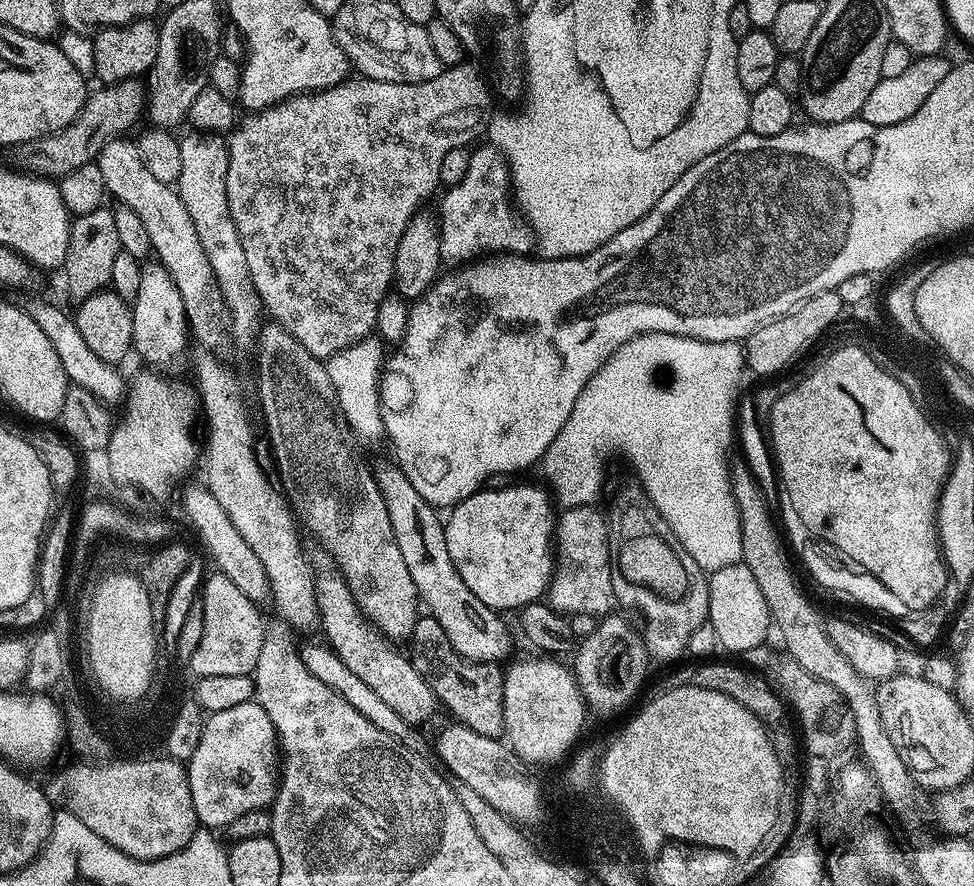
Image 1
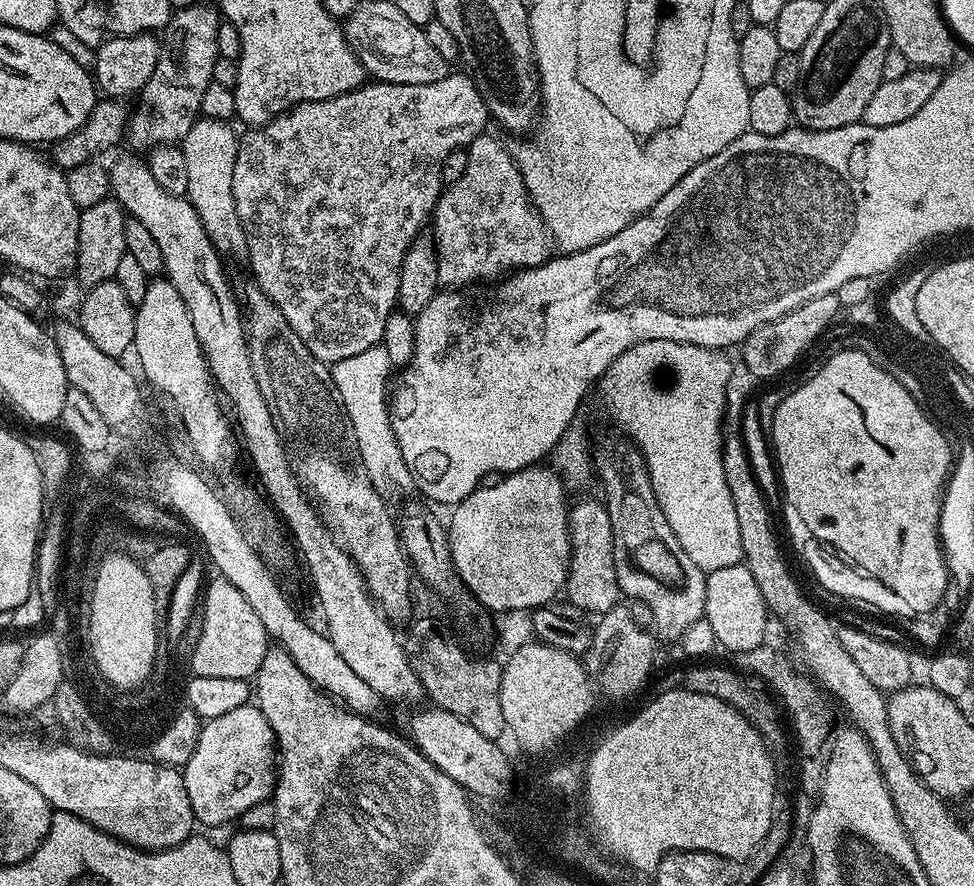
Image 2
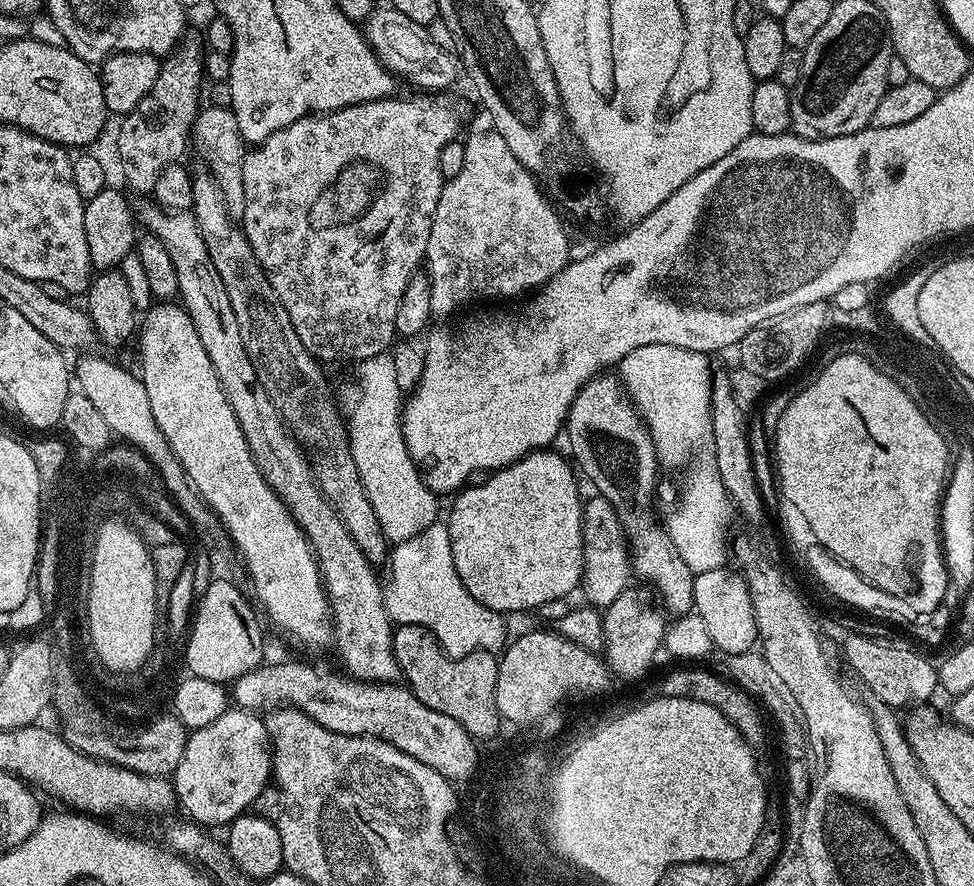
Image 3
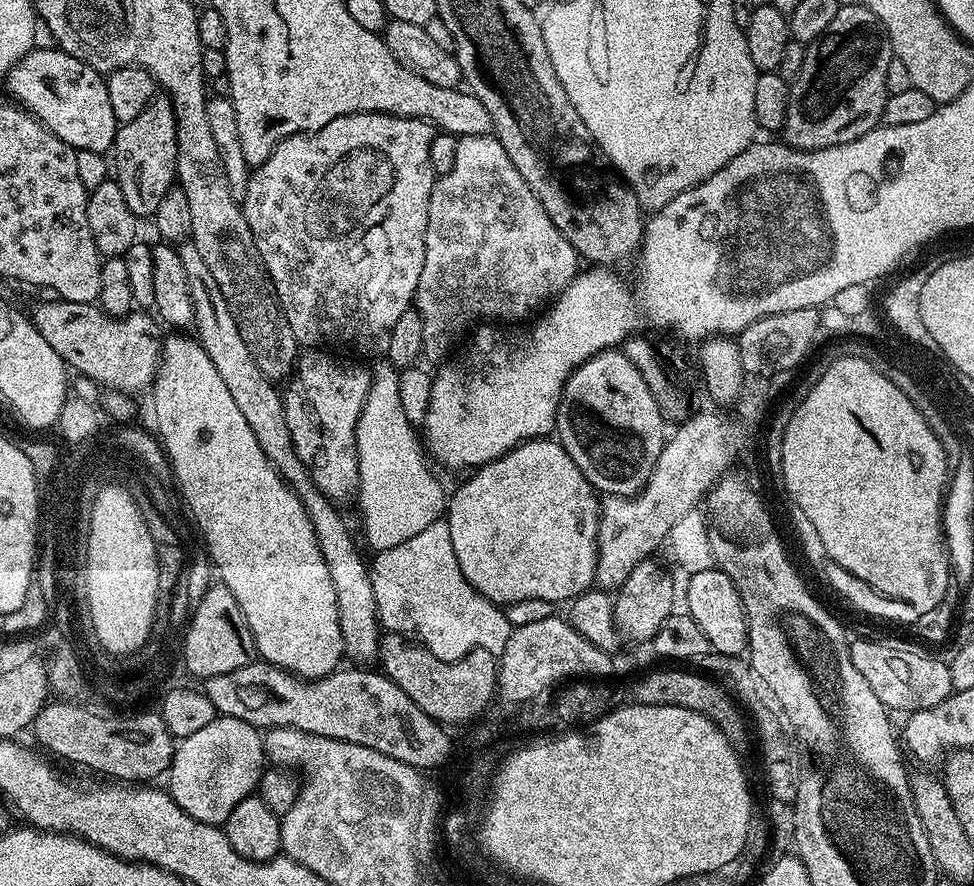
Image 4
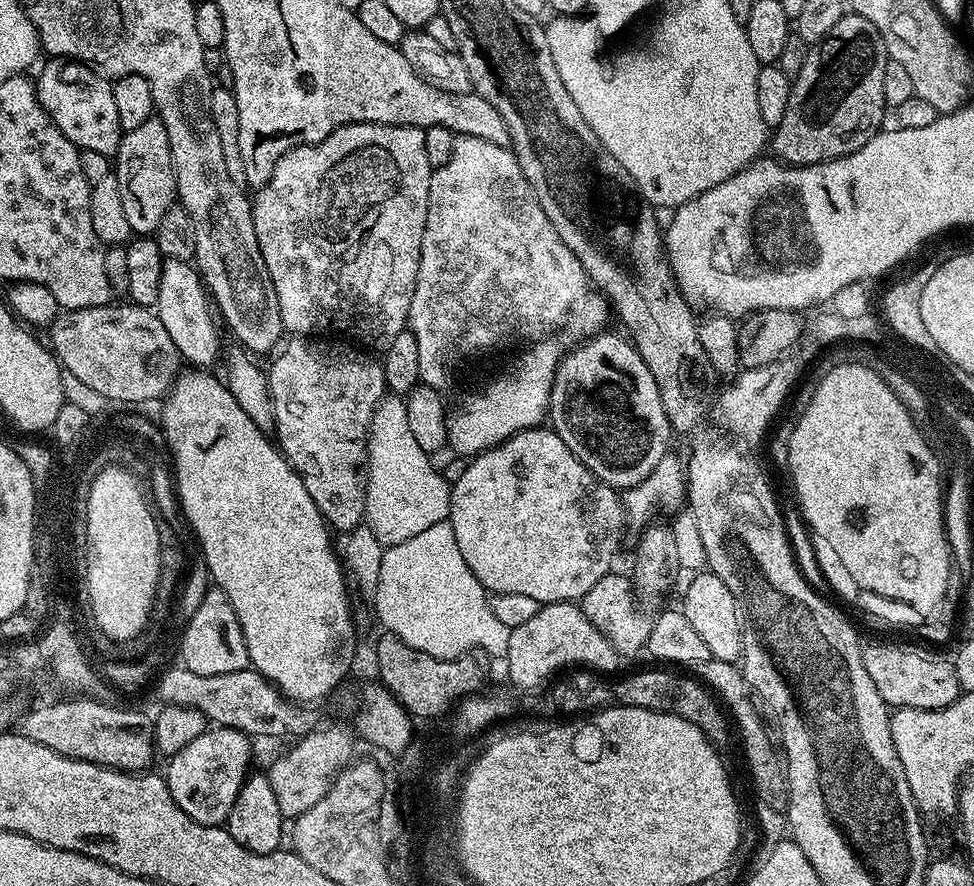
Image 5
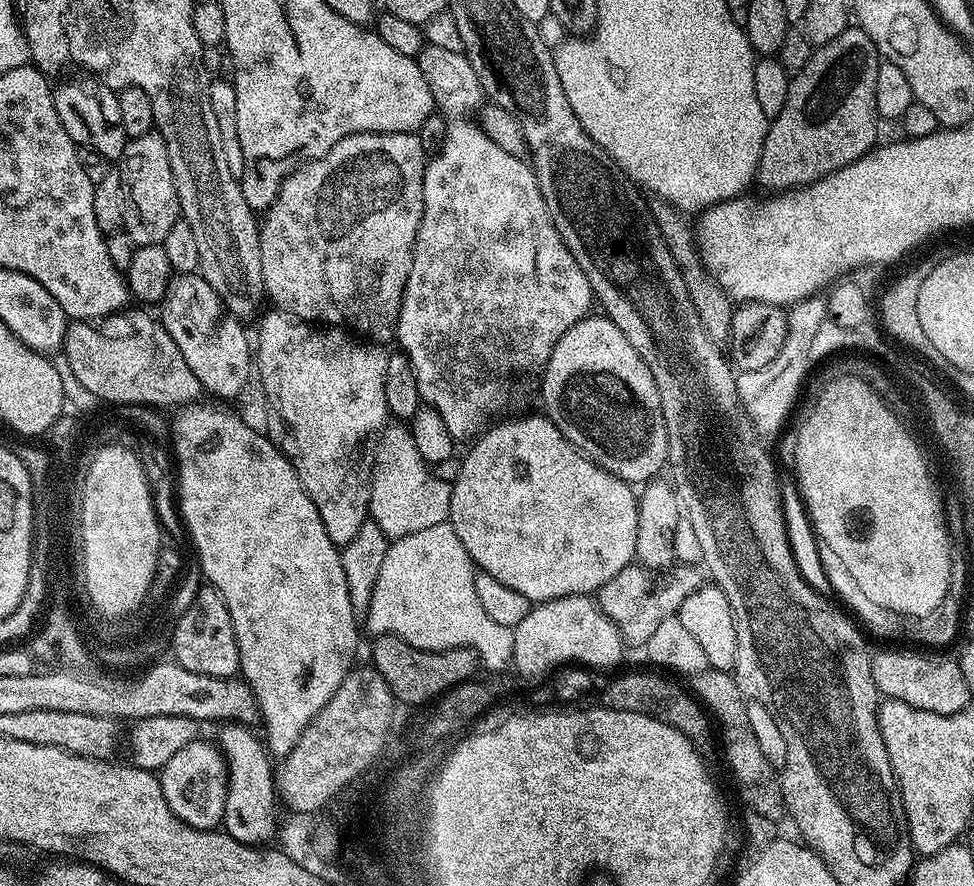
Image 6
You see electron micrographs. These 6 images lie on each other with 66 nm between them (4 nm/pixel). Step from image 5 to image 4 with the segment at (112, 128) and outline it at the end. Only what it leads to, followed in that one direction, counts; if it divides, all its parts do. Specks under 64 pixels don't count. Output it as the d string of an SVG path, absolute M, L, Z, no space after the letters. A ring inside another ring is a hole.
M33 47L8 72L6 87L7 95L20 107L25 108L46 130L50 130L62 142L66 142L77 152L94 150L101 154L107 153L116 143L116 129L118 127L114 118L114 109L110 107L110 94L108 81L101 73L95 72L89 64L83 64L78 58L61 52L59 47L52 48Z

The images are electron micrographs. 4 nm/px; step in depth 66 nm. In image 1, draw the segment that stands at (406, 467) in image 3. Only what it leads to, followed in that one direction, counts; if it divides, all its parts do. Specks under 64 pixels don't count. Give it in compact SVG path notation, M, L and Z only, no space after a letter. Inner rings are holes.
M373 334L329 356L326 361L330 382L336 391L336 407L340 409L348 427L357 435L384 436L384 423L380 417L380 377L386 364L384 348L385 341Z

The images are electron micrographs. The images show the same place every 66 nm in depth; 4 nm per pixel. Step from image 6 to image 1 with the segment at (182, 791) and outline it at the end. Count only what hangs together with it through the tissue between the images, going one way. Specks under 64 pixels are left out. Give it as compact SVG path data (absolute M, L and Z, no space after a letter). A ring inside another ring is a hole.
M253 702L211 713L205 719L198 750L186 764L197 821L209 829L224 830L242 814L267 809L276 799L281 760L274 722L260 704Z

